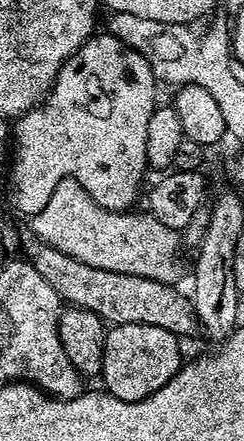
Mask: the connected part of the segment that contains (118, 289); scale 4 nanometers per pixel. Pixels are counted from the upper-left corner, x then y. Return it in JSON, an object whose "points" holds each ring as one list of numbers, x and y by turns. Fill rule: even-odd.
{"points":[[31,232,21,235,19,242,27,253,24,254,26,261,30,262,33,268,37,268,37,272,41,272,41,277,53,287,53,292,57,292,59,299,67,306,85,308,111,326,153,324,157,328,165,328,180,336,186,336,197,330,195,308,191,304,190,297,186,293,174,290,177,289,174,285,147,279,145,276,90,267,89,264,51,247]]}

